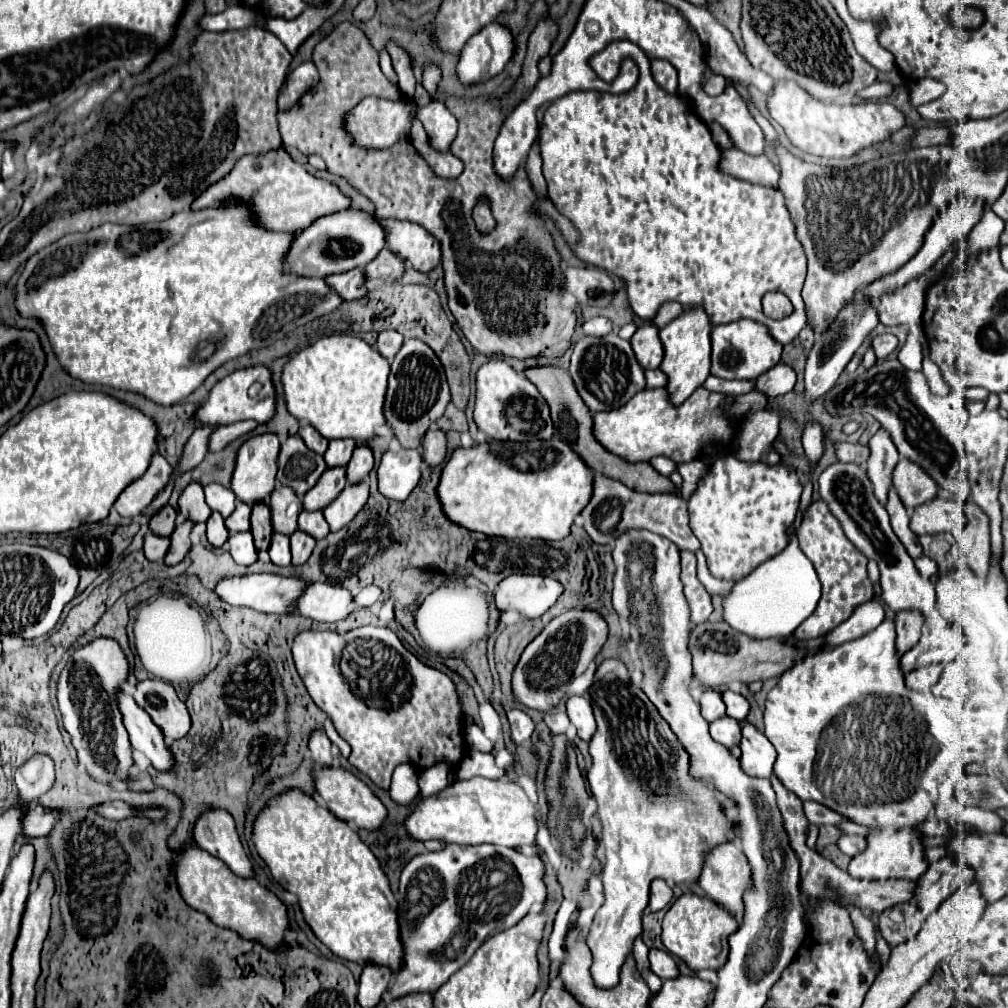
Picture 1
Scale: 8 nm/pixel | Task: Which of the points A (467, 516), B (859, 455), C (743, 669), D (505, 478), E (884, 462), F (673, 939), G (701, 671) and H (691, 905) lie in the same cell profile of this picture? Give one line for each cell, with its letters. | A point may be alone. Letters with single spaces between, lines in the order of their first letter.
A D
B
C G
E
F H

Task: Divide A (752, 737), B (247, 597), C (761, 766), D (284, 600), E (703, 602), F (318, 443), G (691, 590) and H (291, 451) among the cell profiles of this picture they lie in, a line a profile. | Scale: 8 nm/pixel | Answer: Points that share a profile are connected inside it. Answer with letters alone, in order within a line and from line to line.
A C
B D
E G
F
H

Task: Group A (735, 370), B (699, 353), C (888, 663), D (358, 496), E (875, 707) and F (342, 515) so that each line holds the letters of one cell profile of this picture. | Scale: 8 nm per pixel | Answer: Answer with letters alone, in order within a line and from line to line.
A
B
C E
D F

